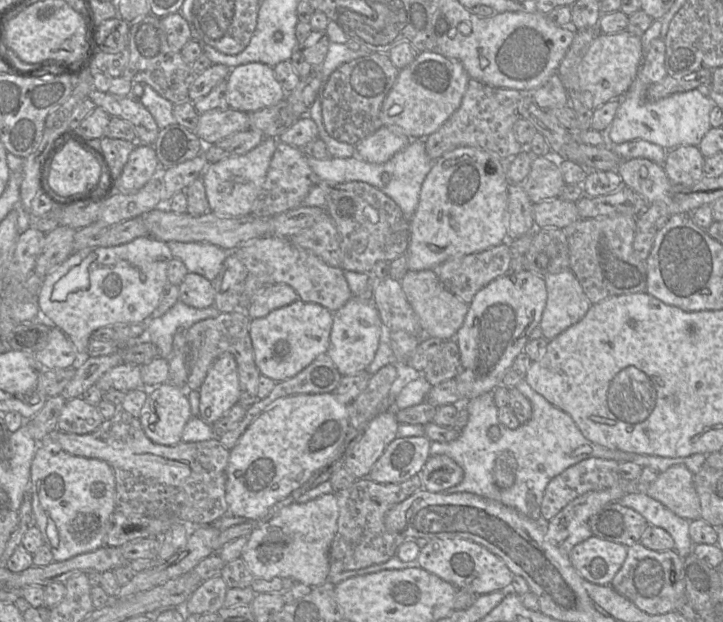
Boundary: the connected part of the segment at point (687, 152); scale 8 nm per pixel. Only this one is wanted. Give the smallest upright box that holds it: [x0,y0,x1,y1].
[663,145,704,186]

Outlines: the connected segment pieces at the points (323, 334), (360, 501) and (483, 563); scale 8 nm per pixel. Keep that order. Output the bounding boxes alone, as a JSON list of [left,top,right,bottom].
[[249,299,332,382],[329,474,422,578],[417,539,514,595]]

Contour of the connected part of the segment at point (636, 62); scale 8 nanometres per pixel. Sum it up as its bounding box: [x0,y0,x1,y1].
[578,30,643,110]

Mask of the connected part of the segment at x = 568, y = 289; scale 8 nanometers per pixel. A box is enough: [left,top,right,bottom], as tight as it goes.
[539,269,592,341]

